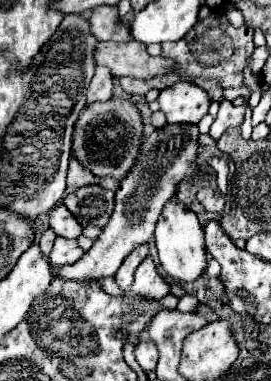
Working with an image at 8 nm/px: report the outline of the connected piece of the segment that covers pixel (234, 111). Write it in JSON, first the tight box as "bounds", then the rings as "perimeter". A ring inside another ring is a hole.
{"bounds":[210,100,246,140],"perimeter":[[[222,100],[220,102],[220,112],[218,112],[218,118],[214,120],[212,128],[210,128],[210,136],[214,140],[218,140],[230,126],[236,126],[240,124],[240,116],[244,116],[246,106],[234,106],[232,102],[228,100]]]}

